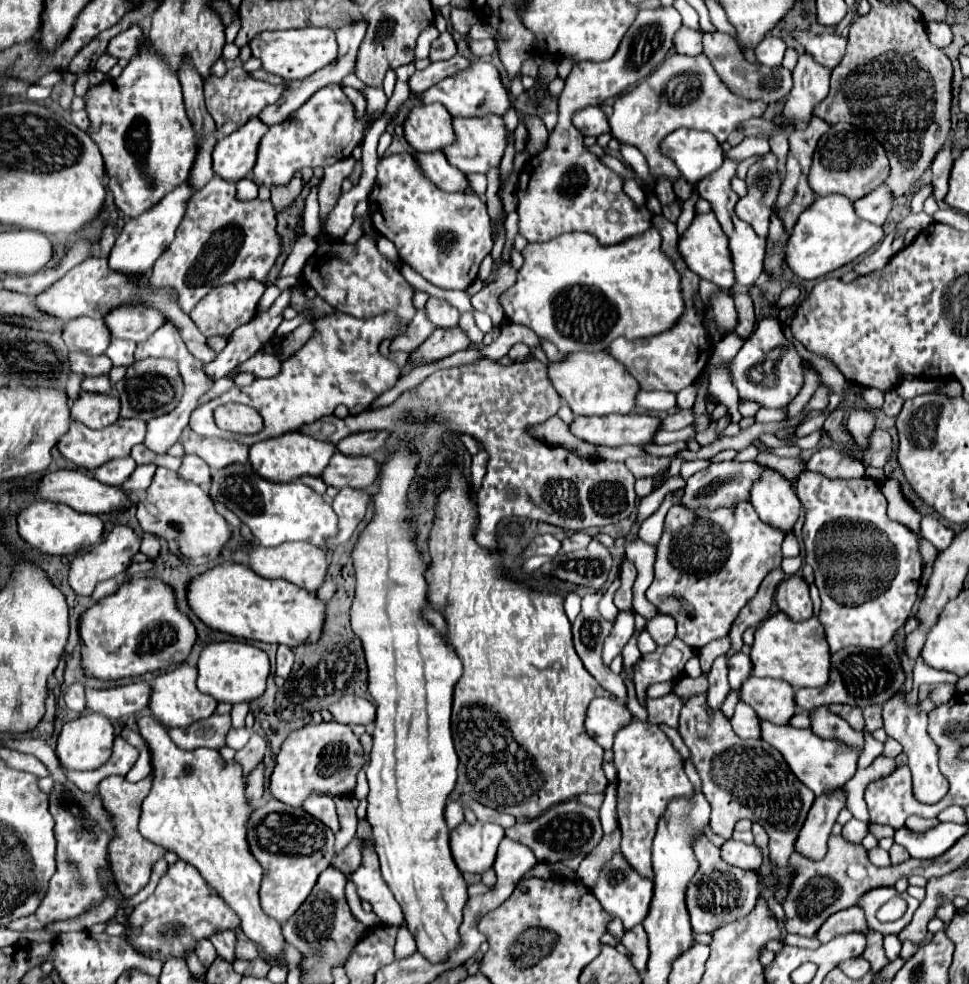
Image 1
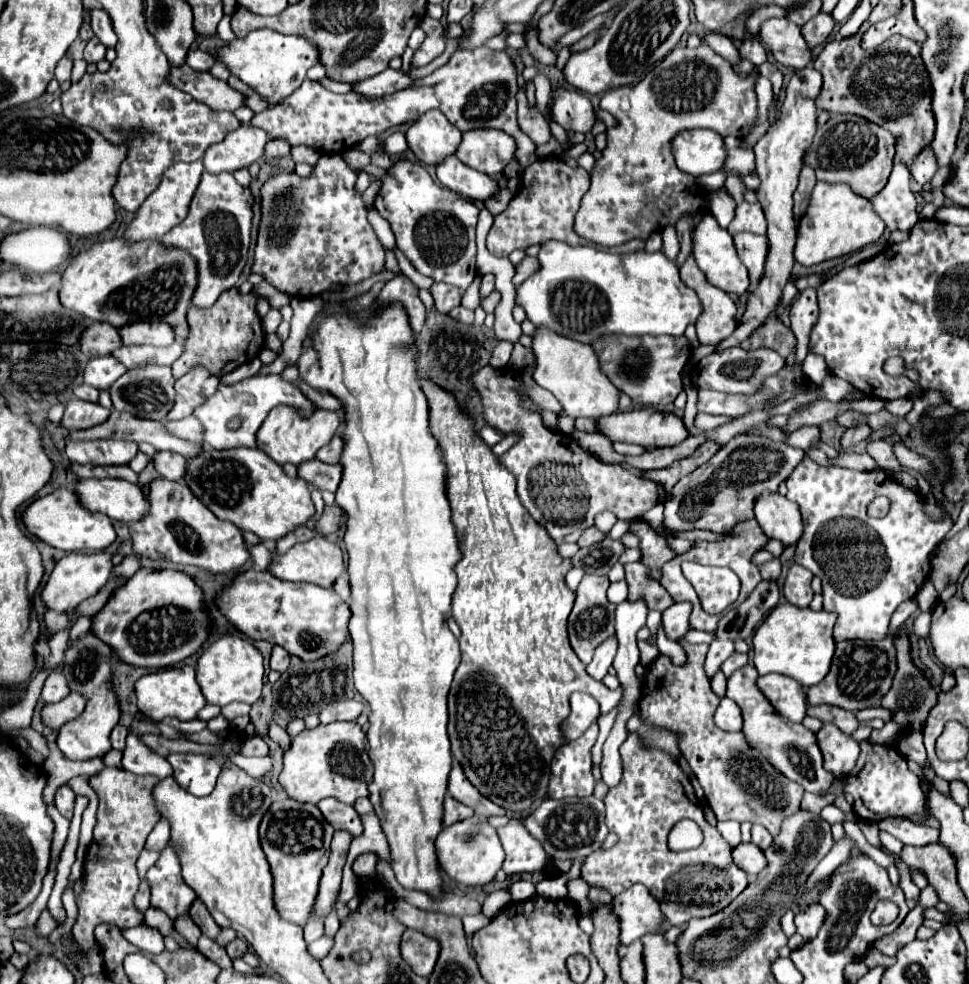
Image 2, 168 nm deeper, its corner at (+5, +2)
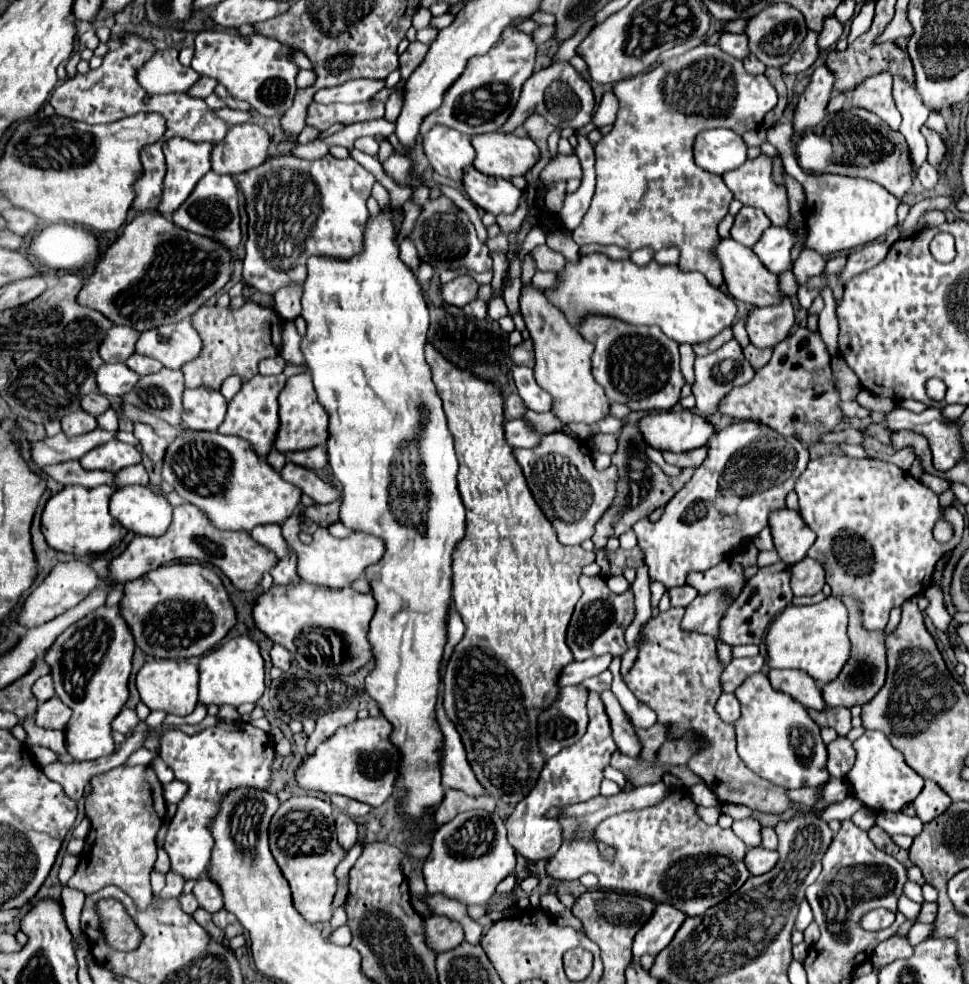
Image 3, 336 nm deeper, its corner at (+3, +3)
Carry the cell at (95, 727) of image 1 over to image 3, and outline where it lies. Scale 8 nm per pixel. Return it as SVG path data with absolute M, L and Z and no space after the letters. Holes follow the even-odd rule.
M120 604L100 606L96 612L68 626L46 652L46 662L58 698L72 710L66 726L66 750L76 762L96 760L114 752L112 720L128 700L128 678L134 654L132 632L122 618Z

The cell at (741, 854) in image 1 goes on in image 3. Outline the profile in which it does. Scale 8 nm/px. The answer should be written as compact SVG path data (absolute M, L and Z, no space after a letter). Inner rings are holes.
M762 846L758 848L752 848L746 852L746 868L750 870L750 874L754 876L760 876L760 874L766 874L774 868L778 860L778 852L772 852L772 850L766 850Z

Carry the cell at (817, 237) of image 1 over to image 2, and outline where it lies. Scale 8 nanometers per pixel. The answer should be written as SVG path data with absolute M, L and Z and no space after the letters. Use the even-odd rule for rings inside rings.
M818 181L810 197L808 211L798 223L798 243L794 249L794 259L804 267L812 267L828 259L850 255L864 245L876 243L882 237L884 229L886 225L872 211L870 201L858 197L848 185L830 185Z

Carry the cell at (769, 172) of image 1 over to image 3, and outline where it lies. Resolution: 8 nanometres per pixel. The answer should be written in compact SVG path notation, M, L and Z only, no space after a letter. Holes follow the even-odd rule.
M742 206L742 210L734 218L734 226L730 232L736 242L744 246L754 246L768 226L770 220L764 216L764 212L760 212L758 208Z

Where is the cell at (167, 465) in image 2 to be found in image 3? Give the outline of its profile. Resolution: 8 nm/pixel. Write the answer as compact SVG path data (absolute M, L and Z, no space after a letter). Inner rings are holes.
M134 424L134 436L138 438L142 452L154 462L154 464L162 464L164 460L164 450L168 446L168 442L164 438L160 438L148 424Z

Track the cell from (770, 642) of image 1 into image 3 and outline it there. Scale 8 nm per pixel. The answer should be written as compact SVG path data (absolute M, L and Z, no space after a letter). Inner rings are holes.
M828 596L818 604L812 606L788 606L770 626L768 634L766 634L766 652L768 652L768 666L770 668L798 668L808 672L814 680L820 682L820 686L832 682L840 670L844 668L844 664L848 662L848 656L852 652L852 644L850 638L846 634L848 628L848 610L842 604L840 598L836 596Z

